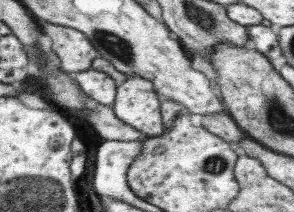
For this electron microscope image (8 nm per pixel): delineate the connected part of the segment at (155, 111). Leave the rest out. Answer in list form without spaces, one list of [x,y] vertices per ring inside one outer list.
[[[131,76],[117,88],[113,109],[120,120],[153,137],[165,130],[160,101],[151,80]]]

